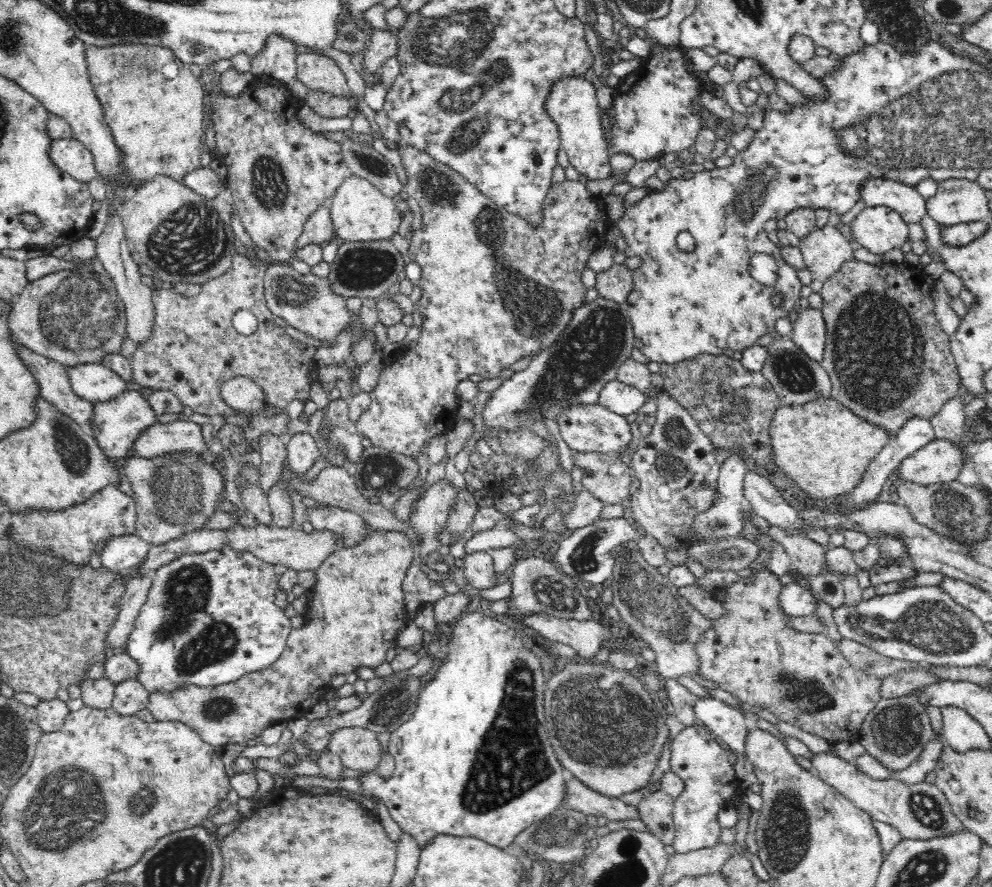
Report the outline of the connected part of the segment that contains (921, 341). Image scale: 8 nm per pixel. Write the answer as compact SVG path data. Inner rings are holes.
M850 260L844 262L840 266L840 270L836 272L834 277L824 280L824 286L819 291L823 306L821 309L822 317L825 321L826 327L826 344L823 359L821 360L822 367L827 371L828 377L831 379L833 390L831 398L839 402L841 406L846 407L852 414L861 418L864 422L869 422L878 428L881 428L890 439L898 436L898 430L912 418L923 418L929 420L932 416L936 416L942 406L956 398L962 392L961 380L959 371L951 351L950 336L946 334L937 322L935 316L935 303L933 302L931 291L935 286L936 279L932 278L928 272L922 270L921 266L912 267L904 261L902 263L884 262L880 267L865 264L864 262L857 262Z

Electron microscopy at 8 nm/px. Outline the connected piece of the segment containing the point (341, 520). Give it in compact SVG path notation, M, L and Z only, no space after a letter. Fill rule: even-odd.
M330 506L328 509L307 509L307 514L315 530L331 532L335 536L338 547L354 548L372 534L355 512Z

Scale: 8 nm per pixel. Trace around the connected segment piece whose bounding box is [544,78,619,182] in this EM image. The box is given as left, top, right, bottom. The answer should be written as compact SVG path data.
M562 78L560 82L554 84L552 92L550 92L548 98L546 98L546 106L544 106L548 109L548 114L554 117L556 125L558 125L561 147L566 151L569 166L572 166L580 177L584 176L587 180L590 180L590 182L594 182L594 180L606 180L606 178L612 177L619 178L614 174L614 169L612 169L612 164L610 163L612 152L610 152L606 145L604 130L600 125L600 115L596 100L597 94L592 83L589 83L584 78Z

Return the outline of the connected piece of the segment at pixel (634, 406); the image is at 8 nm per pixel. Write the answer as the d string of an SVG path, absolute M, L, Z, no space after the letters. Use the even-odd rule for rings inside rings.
M615 379L604 384L596 403L614 414L630 418L632 414L640 412L645 398L638 389Z

